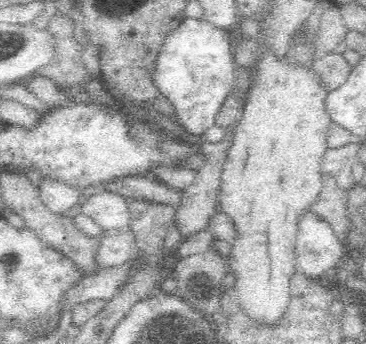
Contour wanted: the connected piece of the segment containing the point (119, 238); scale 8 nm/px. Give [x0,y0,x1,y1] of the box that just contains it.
[96,232,136,267]

